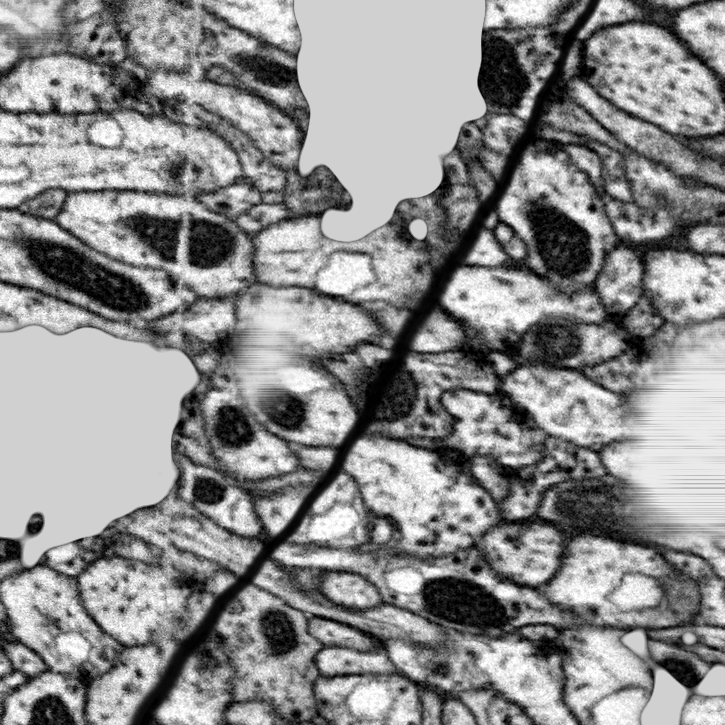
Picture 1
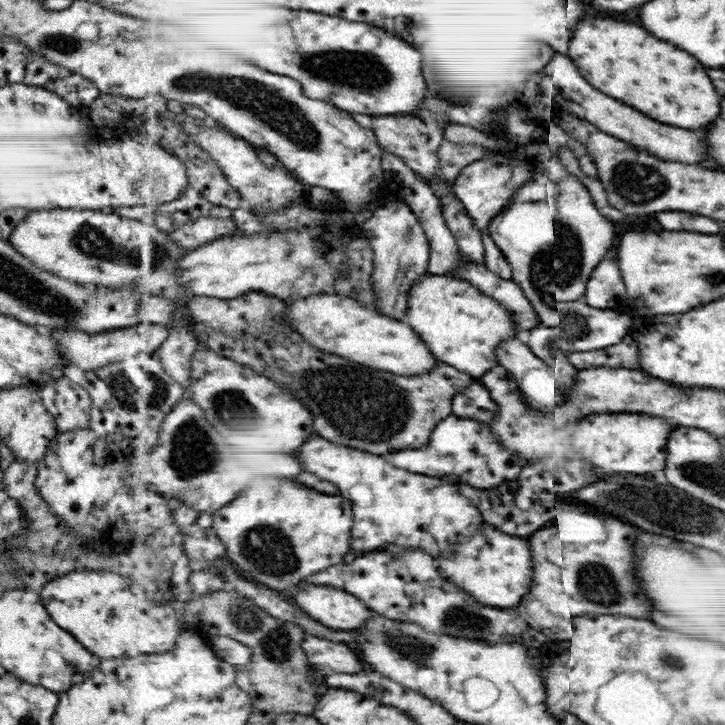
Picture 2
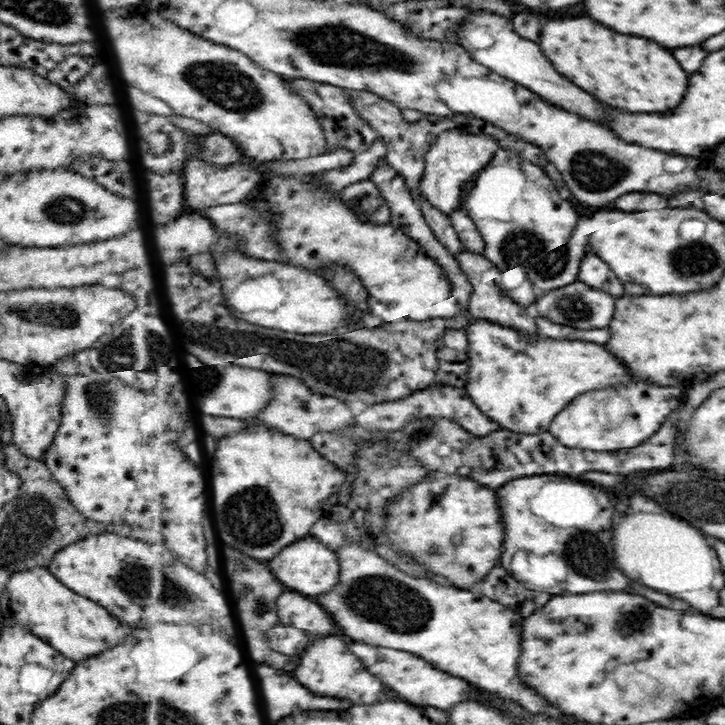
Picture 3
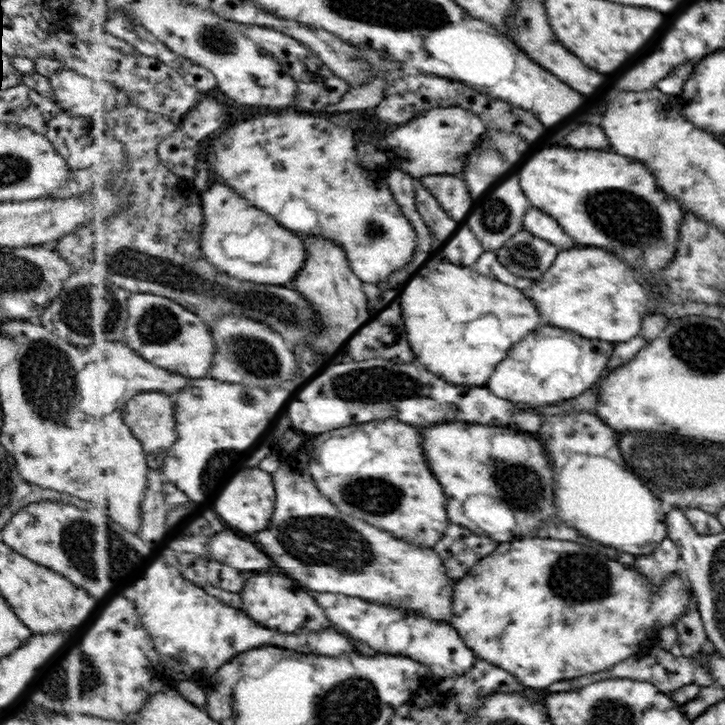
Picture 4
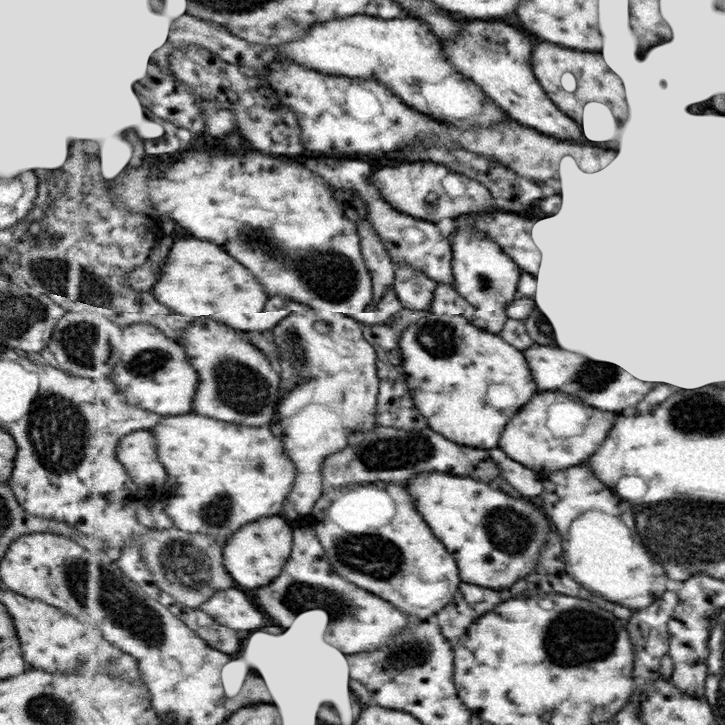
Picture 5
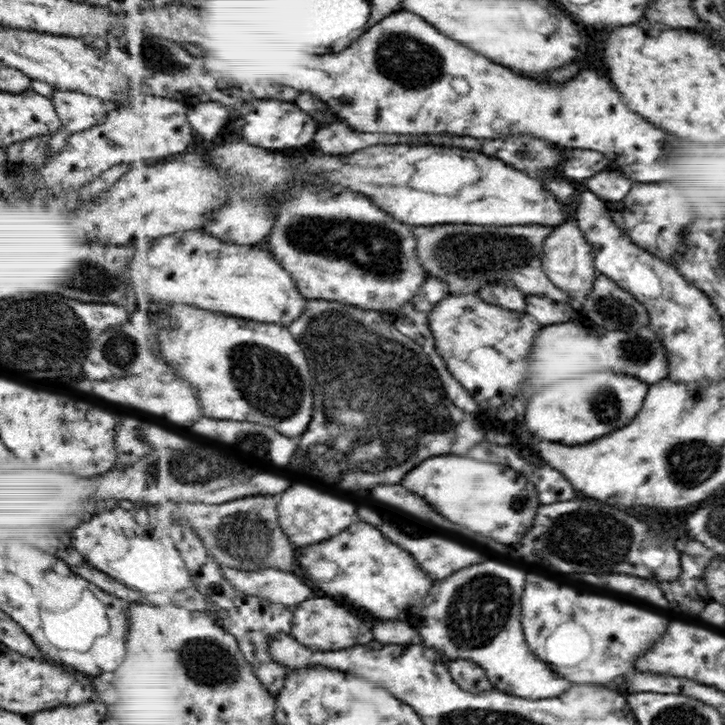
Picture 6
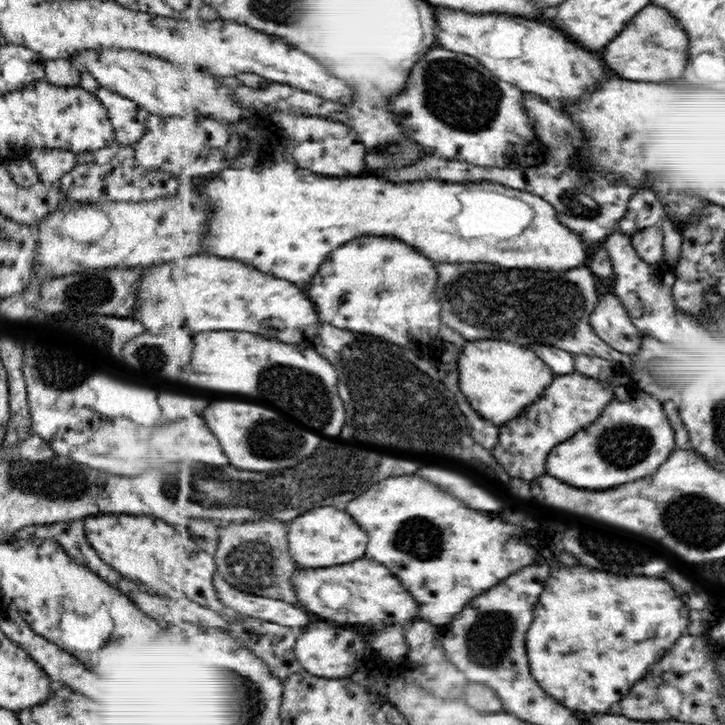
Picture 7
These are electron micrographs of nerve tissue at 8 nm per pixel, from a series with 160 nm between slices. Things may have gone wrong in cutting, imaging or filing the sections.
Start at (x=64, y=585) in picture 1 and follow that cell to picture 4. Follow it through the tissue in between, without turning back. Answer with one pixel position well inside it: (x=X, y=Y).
(x=44, y=602)

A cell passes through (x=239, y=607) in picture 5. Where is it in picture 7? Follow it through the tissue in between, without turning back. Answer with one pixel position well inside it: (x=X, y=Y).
(x=273, y=609)

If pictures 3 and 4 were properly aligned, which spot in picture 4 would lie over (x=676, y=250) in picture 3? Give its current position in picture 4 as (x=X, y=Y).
(x=618, y=195)

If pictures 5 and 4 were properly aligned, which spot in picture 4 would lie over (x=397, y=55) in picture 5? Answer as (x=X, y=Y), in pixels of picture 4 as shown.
(x=416, y=10)

